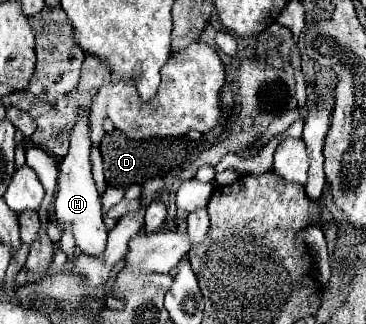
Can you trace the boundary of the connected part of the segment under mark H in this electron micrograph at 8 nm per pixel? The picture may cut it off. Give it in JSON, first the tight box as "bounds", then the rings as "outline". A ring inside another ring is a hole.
{"bounds":[55,111,107,255],"outline":[[[81,111],[79,121],[75,123],[73,133],[71,133],[69,153],[59,163],[55,217],[59,223],[71,225],[73,235],[75,235],[75,243],[79,245],[79,249],[83,253],[101,255],[101,251],[105,251],[105,243],[107,243],[107,227],[103,225],[103,219],[101,219],[101,201],[99,201],[99,193],[95,189],[95,181],[91,177],[89,151],[91,151],[89,117],[85,115],[85,111]]]}

